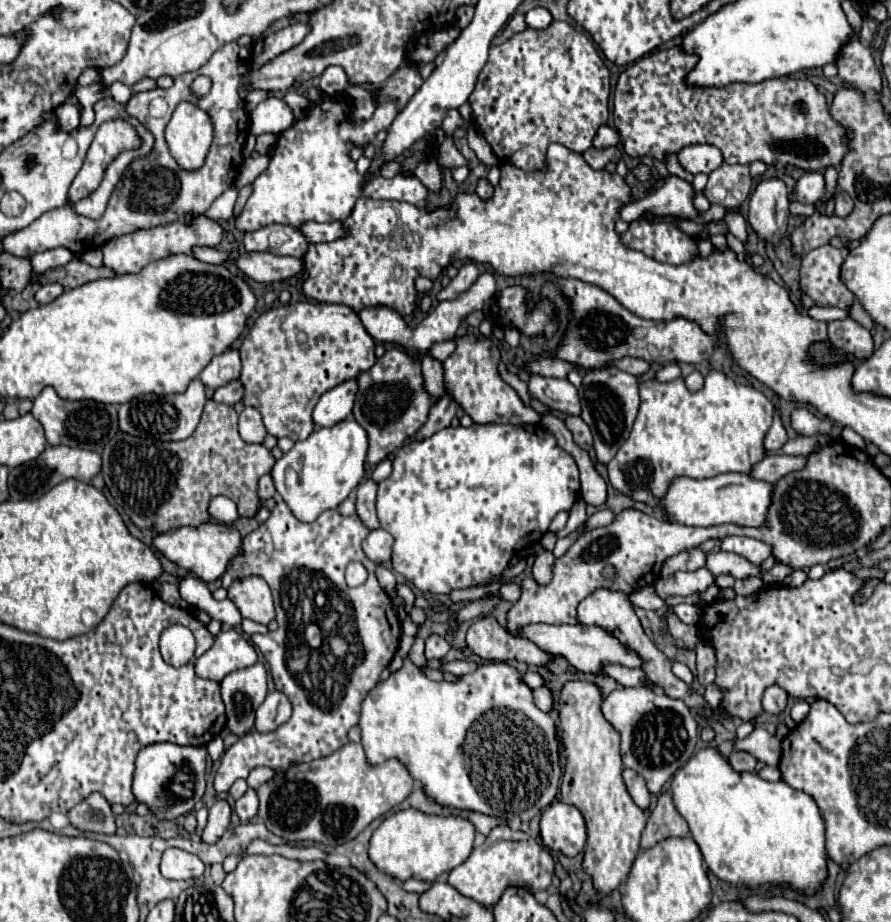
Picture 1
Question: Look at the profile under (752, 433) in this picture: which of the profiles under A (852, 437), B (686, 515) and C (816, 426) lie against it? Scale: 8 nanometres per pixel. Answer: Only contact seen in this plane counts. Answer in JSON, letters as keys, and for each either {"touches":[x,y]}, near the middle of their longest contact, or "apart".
{"A":"apart","B":{"touches":[699,479]},"C":"apart"}

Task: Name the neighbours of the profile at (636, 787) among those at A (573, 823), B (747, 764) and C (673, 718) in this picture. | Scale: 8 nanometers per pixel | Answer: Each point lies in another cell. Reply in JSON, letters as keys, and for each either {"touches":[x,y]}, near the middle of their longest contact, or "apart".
{"A":"apart","B":"apart","C":{"touches":[643,778]}}

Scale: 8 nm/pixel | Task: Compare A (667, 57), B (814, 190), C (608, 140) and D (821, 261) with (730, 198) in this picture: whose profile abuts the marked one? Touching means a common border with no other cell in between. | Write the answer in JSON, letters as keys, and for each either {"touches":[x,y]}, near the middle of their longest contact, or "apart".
{"A":{"touches":[735,163]},"B":"apart","C":"apart","D":"apart"}

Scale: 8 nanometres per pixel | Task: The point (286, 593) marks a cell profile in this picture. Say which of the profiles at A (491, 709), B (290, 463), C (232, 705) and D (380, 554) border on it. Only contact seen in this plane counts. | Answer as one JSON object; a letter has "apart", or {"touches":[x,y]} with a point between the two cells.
{"A":{"touches":[362,700]},"B":{"touches":[296,517]},"C":{"touches":[246,732]},"D":{"touches":[364,550]}}

